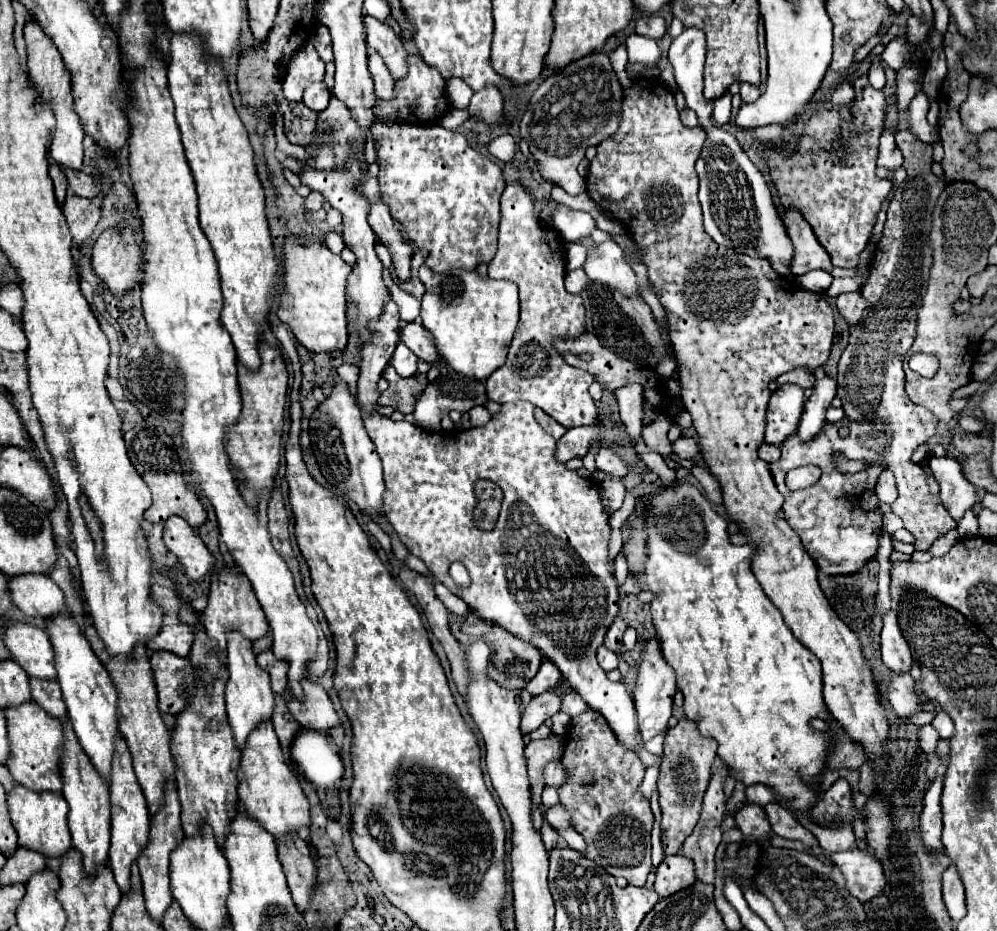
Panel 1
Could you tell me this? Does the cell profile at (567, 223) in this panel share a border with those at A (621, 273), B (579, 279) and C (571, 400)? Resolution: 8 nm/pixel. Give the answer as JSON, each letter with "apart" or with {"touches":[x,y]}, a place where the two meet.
{"A":{"touches":[582,238]},"B":"apart","C":{"touches":[555,231]}}

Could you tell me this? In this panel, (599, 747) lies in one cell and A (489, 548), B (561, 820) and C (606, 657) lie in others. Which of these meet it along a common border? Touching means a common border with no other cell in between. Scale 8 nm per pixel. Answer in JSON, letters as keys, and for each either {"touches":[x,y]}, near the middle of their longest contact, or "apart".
{"A":{"touches":[604,719]},"B":{"touches":[567,812]},"C":"apart"}

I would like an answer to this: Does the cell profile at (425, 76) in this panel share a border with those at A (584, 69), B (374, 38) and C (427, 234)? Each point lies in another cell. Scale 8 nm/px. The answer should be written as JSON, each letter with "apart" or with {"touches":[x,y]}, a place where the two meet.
{"A":"apart","B":{"touches":[407,69]},"C":{"touches":[406,122]}}

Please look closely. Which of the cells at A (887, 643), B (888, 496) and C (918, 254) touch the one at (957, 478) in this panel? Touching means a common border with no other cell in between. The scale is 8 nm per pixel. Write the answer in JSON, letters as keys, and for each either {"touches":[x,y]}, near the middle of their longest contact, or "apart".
{"A":"apart","B":"apart","C":{"touches":[939,495]}}

